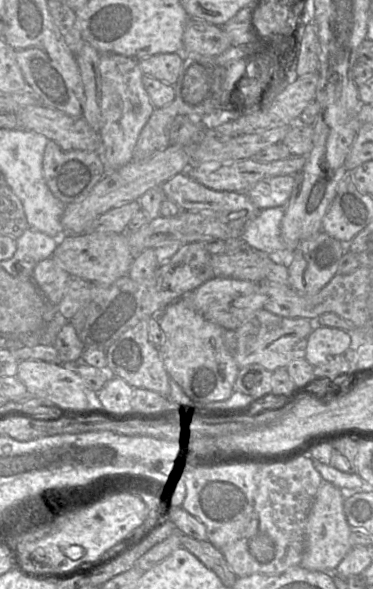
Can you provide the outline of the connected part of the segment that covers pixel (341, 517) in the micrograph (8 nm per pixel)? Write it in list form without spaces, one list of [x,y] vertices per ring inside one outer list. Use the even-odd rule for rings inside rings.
[[[322,481],[306,519],[305,549],[300,566],[323,573],[335,573],[336,567],[353,547],[350,543],[351,527],[344,510],[342,491],[330,482]]]

